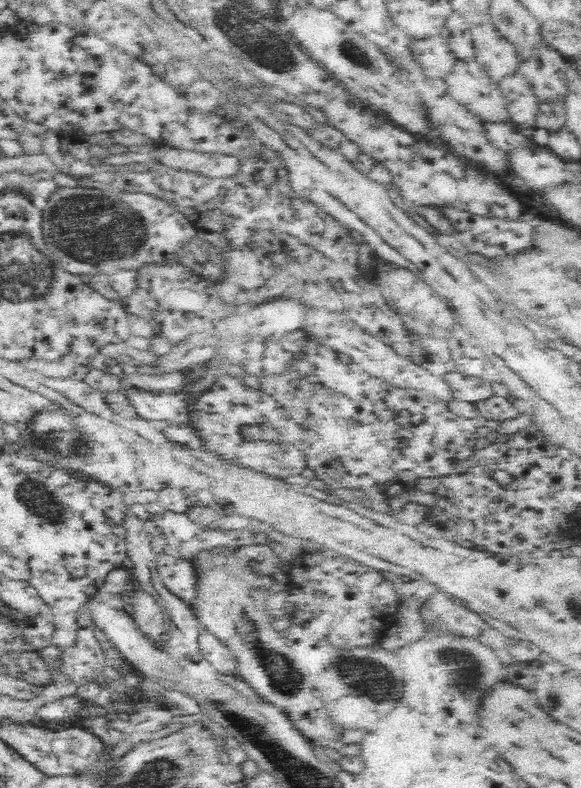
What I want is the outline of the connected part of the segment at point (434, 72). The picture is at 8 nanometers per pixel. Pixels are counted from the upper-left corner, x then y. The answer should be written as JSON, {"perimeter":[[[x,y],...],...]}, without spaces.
{"perimeter":[[[434,38],[434,40],[422,40],[422,42],[416,42],[416,51],[420,52],[419,58],[426,70],[422,72],[429,79],[444,80],[452,69],[454,64],[458,61],[452,49],[446,44],[446,40],[442,38]]]}

